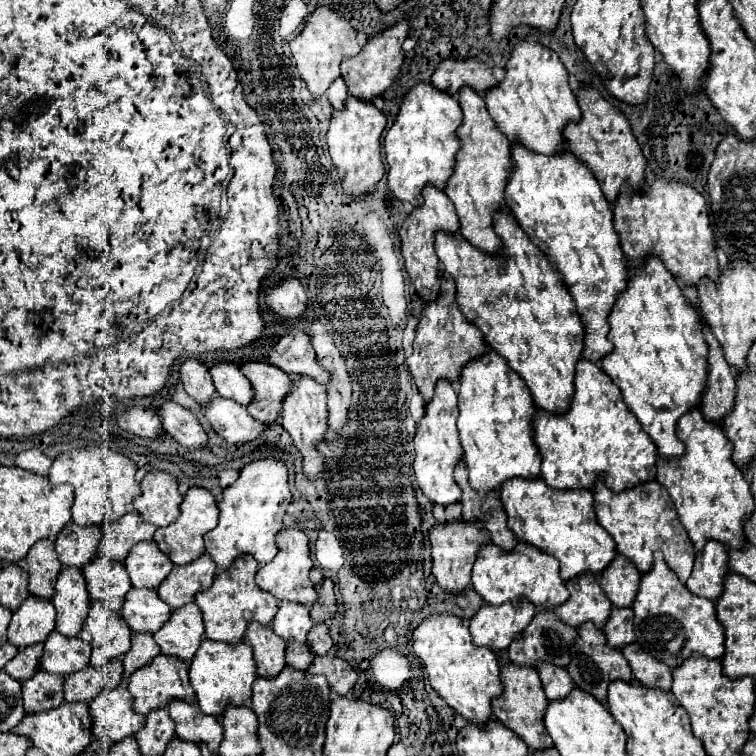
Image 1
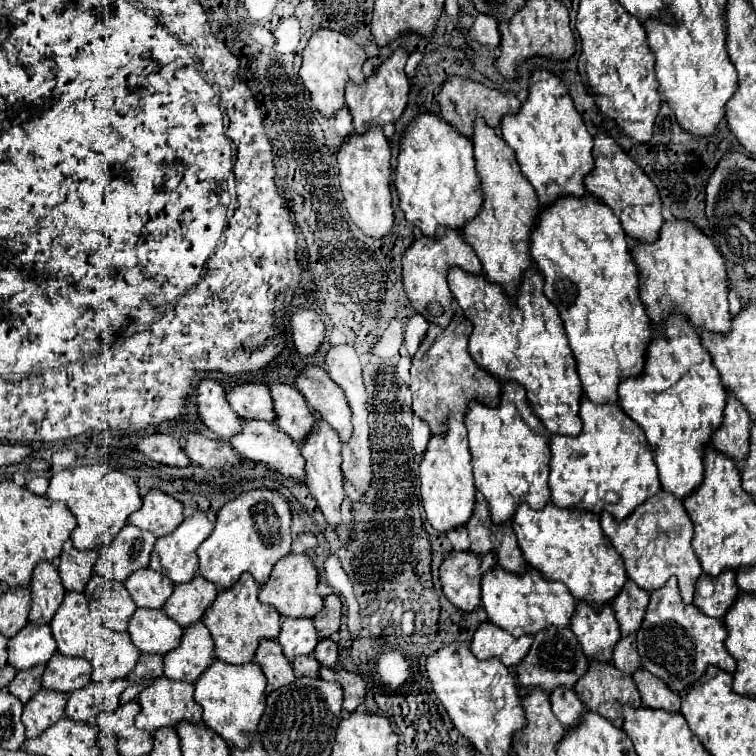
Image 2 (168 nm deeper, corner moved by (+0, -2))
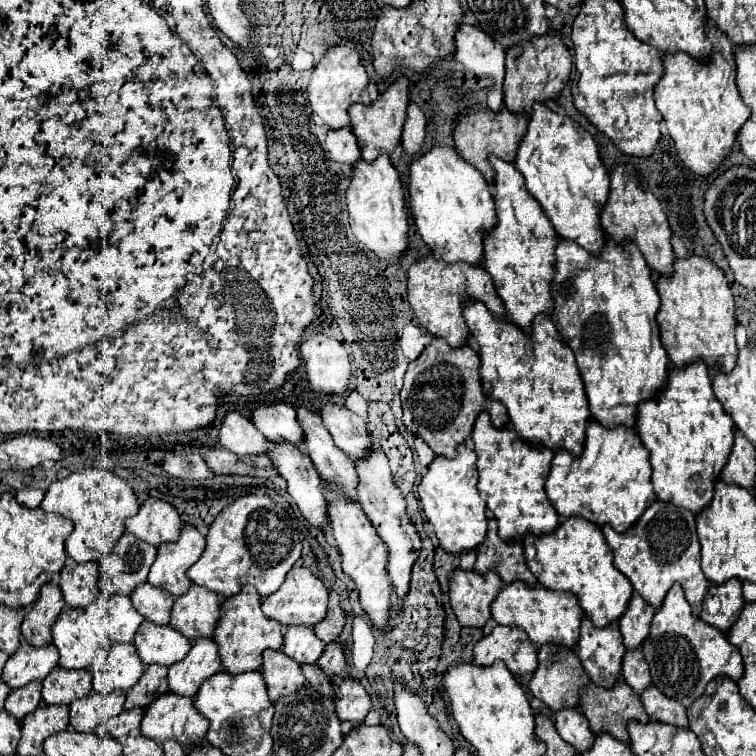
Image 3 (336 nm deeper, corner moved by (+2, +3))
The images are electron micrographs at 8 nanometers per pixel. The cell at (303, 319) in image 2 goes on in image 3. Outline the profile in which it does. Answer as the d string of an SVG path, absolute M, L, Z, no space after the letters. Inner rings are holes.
M314 333L300 345L300 357L316 393L342 397L352 391L350 357L342 343L322 333Z

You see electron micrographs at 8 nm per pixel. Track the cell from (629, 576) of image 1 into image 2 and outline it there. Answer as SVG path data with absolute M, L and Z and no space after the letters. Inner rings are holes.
M626 578L622 590L612 600L612 608L622 634L632 634L640 628L648 598L650 598L650 592L646 592L644 588L636 586L636 582Z

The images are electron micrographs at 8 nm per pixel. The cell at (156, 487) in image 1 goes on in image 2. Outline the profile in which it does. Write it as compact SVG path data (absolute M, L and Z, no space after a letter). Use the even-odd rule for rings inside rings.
M158 488L150 490L142 500L142 508L128 516L128 522L142 530L150 530L156 536L164 536L176 530L176 526L184 520L182 504Z

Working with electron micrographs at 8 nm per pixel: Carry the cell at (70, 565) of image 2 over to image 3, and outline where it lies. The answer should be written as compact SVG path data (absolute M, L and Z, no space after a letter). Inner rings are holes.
M68 559L60 573L60 589L68 607L88 607L98 597L98 563L90 561L90 565L78 565Z

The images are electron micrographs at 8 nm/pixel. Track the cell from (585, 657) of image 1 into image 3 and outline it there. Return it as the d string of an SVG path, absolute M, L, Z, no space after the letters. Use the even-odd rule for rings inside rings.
M618 681L614 689L604 689L604 687L598 687L594 683L590 683L586 689L582 689L582 713L588 719L590 731L594 735L608 733L622 743L630 743L630 737L628 737L628 731L626 731L628 721L638 721L638 723L650 721L650 717L644 713L640 697L624 681Z

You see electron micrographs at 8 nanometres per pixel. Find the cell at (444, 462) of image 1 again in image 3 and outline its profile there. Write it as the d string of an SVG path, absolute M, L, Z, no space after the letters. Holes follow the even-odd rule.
M460 445L458 457L454 457L454 461L446 461L446 457L436 457L428 467L422 483L418 485L424 513L434 525L434 533L446 553L460 555L464 551L476 551L486 539L486 503L480 497L476 483L476 453L470 449L470 445Z

